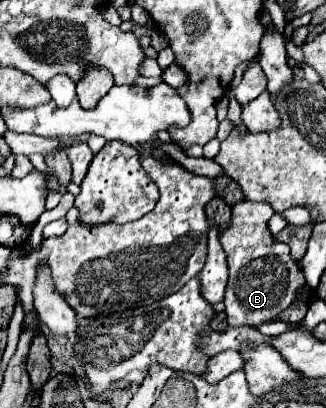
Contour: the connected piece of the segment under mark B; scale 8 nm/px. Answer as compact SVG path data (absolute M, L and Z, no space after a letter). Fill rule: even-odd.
M238 201L238 203L232 205L232 217L230 217L228 227L220 231L220 243L226 251L228 267L230 267L230 279L228 279L228 287L226 287L224 305L226 305L228 325L232 325L232 327L268 323L268 321L276 319L286 307L290 307L294 303L294 297L296 297L298 289L304 289L306 293L310 291L310 287L304 281L304 275L302 275L300 267L296 263L292 263L292 259L290 259L288 245L278 243L272 237L272 233L268 231L266 223L272 215L274 215L274 211L272 211L272 207L268 207L268 203Z

